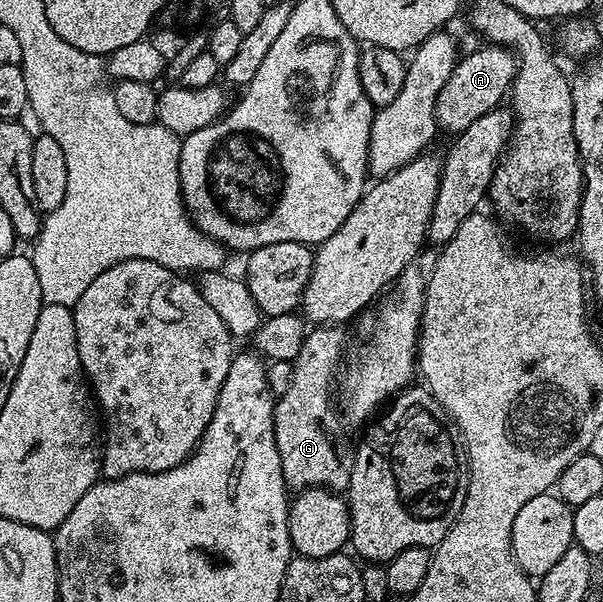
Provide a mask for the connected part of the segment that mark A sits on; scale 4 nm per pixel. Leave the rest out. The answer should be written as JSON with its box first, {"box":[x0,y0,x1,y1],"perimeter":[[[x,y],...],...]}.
{"box":[434,44,518,134],"perimeter":[[[501,44],[482,46],[475,52],[461,57],[454,65],[448,82],[444,82],[444,90],[440,90],[434,119],[437,127],[449,134],[457,134],[472,126],[476,118],[488,114],[499,107],[507,99],[510,88],[514,85],[514,75],[518,73],[518,57],[509,48]]]}

